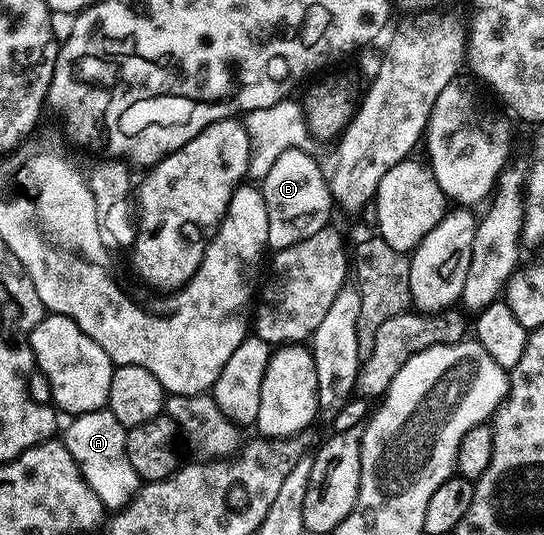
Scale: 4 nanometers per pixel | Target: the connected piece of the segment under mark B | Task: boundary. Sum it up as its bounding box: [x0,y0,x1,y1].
[259,147,334,249]

